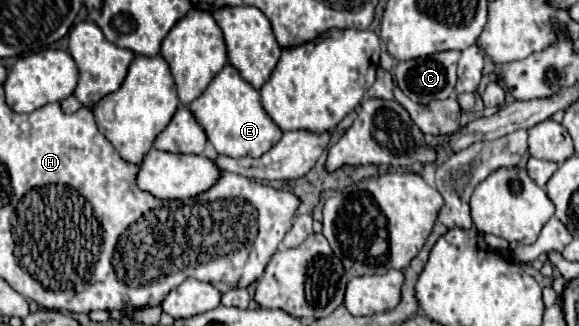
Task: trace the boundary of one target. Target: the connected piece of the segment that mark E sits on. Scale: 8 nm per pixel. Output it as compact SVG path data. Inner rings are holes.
M227 64L211 80L207 90L197 100L193 100L189 108L195 114L195 118L201 122L201 126L205 128L209 142L223 156L259 158L265 152L269 152L269 148L275 146L283 136L281 128L263 110L259 90L255 90L249 82L245 82L231 64Z

